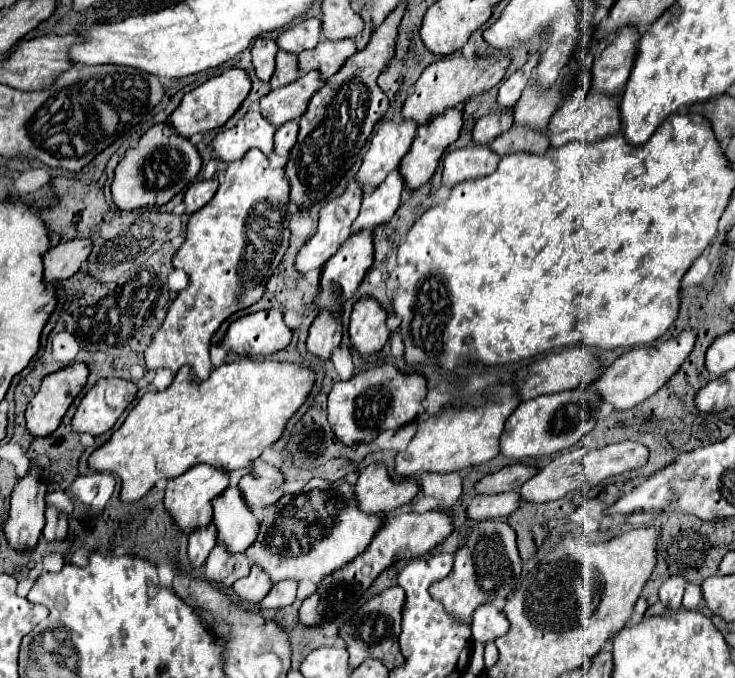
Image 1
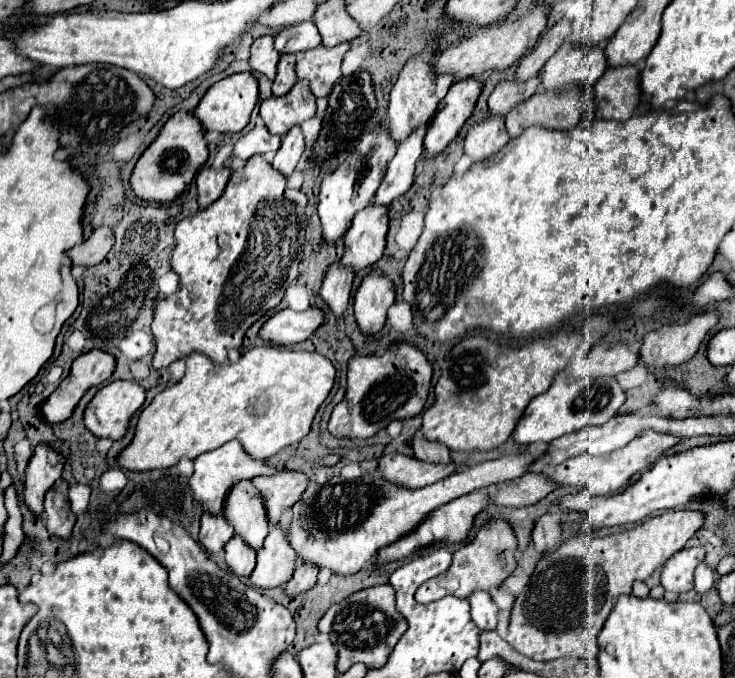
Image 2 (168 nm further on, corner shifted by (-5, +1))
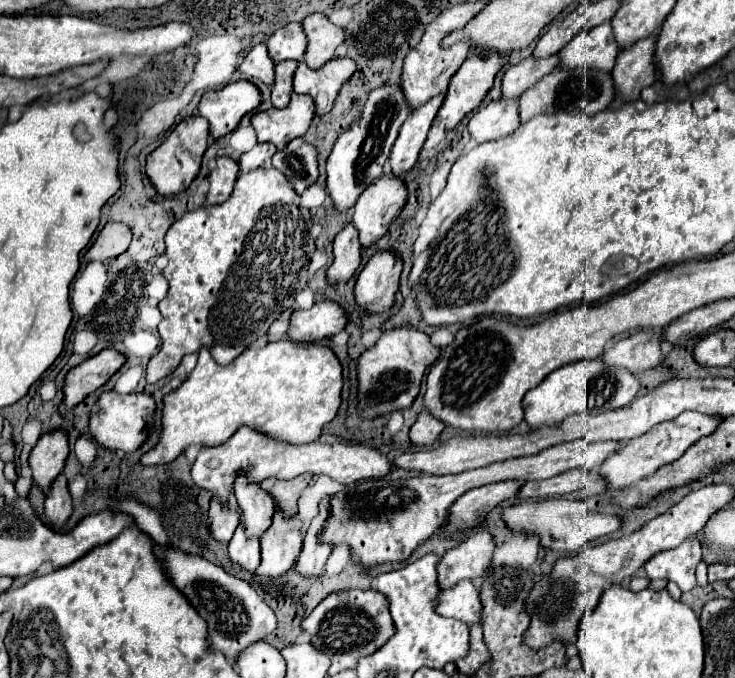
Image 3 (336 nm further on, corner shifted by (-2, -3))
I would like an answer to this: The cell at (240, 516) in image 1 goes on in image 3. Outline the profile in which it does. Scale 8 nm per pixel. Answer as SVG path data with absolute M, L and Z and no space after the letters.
M237 476L237 484L233 484L233 488L235 488L235 498L239 502L239 508L241 508L245 532L249 536L259 538L261 532L265 532L271 524L271 516L275 512L273 496L261 490L259 484L249 484L245 476Z

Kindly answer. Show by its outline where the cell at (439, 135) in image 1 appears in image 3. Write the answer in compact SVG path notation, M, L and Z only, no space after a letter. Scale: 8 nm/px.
M467 56L457 74L449 82L449 90L437 122L443 120L447 128L455 128L471 110L475 110L485 94L491 90L497 72L507 64L505 56Z

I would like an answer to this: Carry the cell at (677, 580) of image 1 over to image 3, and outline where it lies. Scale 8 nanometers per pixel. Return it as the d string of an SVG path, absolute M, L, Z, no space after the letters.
M697 536L685 540L673 550L657 552L649 562L645 562L647 576L651 580L667 578L675 582L681 590L695 588L695 566L701 560L701 544Z

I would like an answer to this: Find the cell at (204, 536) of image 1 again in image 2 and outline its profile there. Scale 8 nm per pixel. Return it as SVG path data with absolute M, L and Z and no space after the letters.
M202 514L200 520L200 532L198 542L208 554L216 554L222 550L222 546L232 538L232 526L224 520L222 514Z

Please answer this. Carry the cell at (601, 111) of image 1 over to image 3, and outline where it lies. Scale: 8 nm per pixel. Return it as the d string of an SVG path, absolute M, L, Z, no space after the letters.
M649 36L623 48L617 56L611 76L615 80L617 94L627 94L629 102L639 98L641 88L655 82L657 68L653 68L653 48L655 36Z

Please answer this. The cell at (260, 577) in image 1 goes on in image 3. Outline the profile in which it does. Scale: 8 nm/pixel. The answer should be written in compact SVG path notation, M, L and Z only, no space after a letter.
M279 508L275 510L271 526L261 536L261 566L257 574L275 578L295 564L303 544L301 528L299 518L285 518Z

